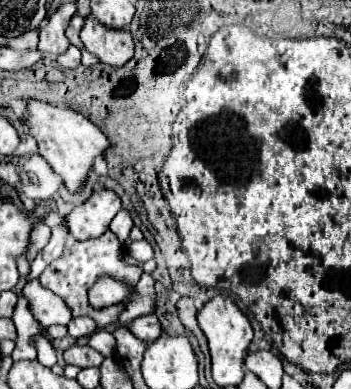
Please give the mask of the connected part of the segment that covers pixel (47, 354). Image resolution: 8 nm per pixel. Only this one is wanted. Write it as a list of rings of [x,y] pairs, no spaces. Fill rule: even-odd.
[[[44,335],[36,337],[36,347],[38,347],[38,361],[44,363],[44,367],[52,367],[56,363],[56,351],[54,347],[46,341]],[[48,363],[48,365],[46,365]]]

